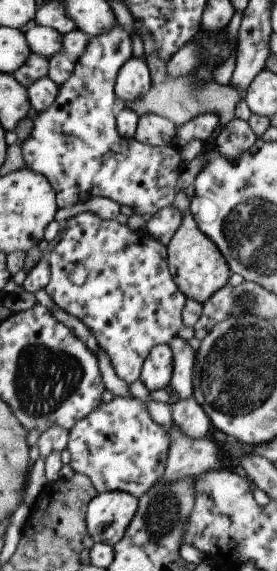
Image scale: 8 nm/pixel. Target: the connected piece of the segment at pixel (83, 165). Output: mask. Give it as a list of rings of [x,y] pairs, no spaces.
[[[116,24],[107,33],[89,37],[84,52],[75,62],[68,80],[58,87],[54,102],[39,113],[32,113],[33,127],[30,136],[19,145],[26,168],[40,173],[51,184],[55,192],[57,208],[83,203],[92,197],[106,197],[119,205],[124,204],[137,215],[156,214],[161,208],[170,206],[176,193],[178,176],[185,164],[173,144],[150,146],[132,137],[121,137],[115,129],[115,74],[131,57],[131,38]]]

